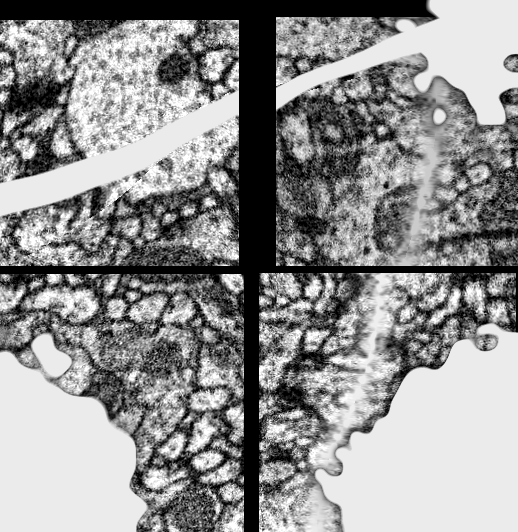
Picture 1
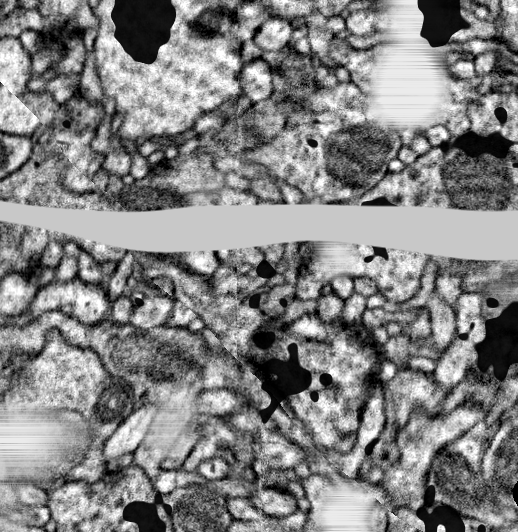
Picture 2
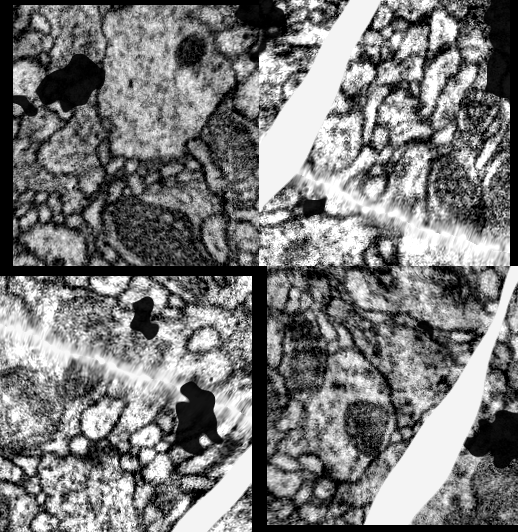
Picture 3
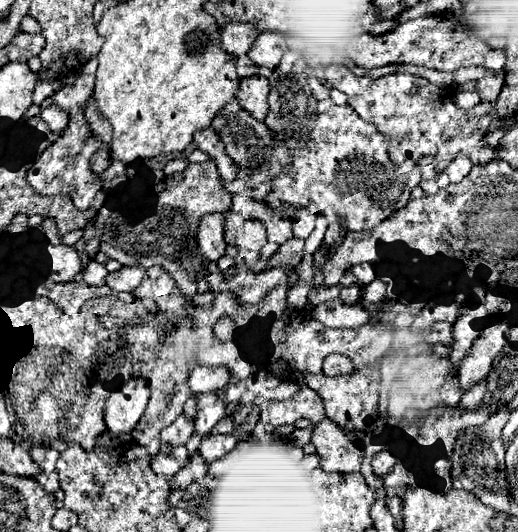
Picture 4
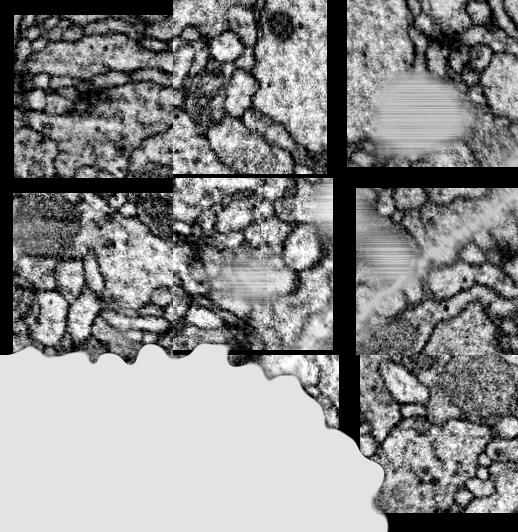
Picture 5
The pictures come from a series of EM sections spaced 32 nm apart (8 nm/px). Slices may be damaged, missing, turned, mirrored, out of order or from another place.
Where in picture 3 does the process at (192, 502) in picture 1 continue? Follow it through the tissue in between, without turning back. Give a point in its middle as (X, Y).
(169, 504)

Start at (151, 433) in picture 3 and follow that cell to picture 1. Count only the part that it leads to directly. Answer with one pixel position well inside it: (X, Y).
(177, 444)

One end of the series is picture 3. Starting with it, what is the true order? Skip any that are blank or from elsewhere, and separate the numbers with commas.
3, 4, 1, 2, 5

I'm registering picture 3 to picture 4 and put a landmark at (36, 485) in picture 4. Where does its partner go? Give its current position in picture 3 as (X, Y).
(17, 488)

